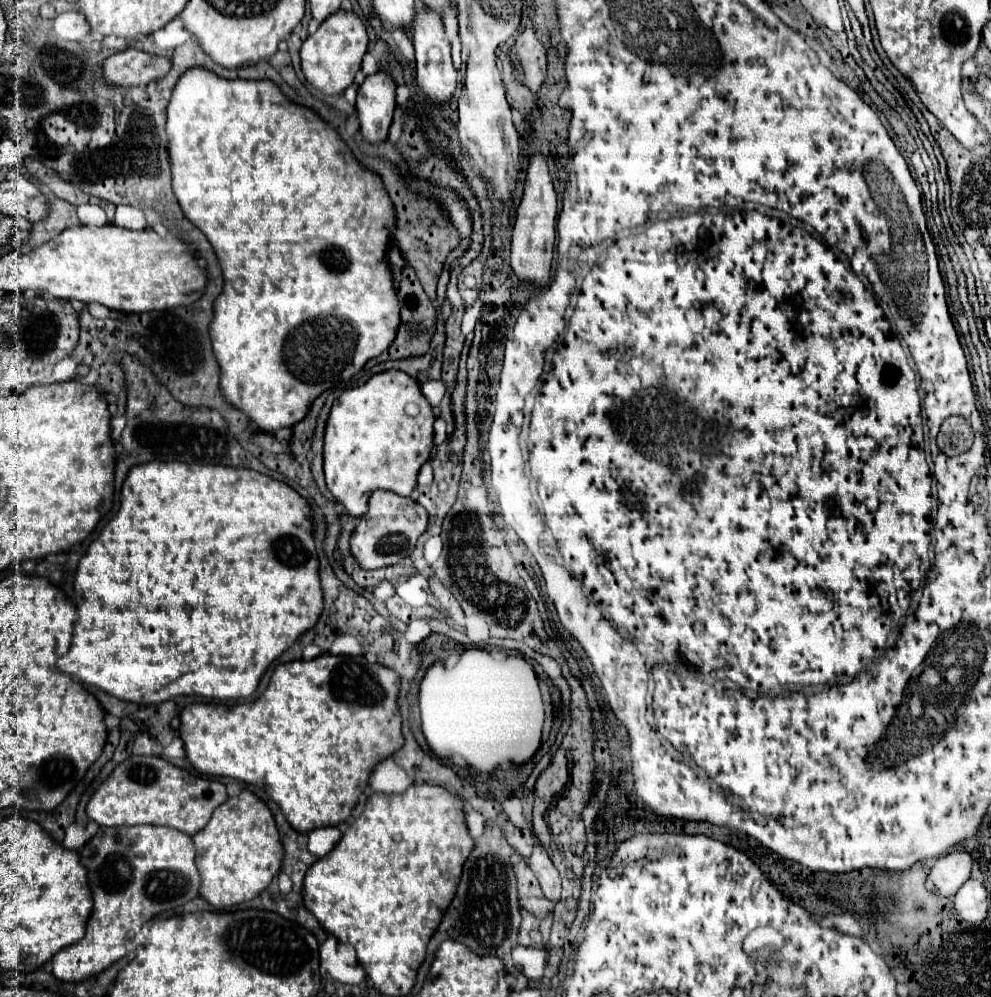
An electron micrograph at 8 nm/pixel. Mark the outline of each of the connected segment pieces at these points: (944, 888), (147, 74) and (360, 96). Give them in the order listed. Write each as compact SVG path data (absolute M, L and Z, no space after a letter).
M953 851L937 859L929 873L929 883L943 897L953 897L969 879L971 855L967 851Z
M125 49L119 53L113 53L105 59L103 65L103 81L107 87L147 87L151 81L159 81L167 75L171 67L171 61L165 57L153 57L149 53L143 53L139 49Z
M387 73L369 75L357 89L357 119L365 143L385 141L395 111L395 83Z

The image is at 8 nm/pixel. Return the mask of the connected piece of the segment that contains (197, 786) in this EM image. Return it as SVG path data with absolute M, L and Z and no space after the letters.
M135 755L119 763L113 773L95 789L87 803L87 817L99 827L131 827L131 825L167 825L187 835L207 825L213 809L227 799L225 785L215 779L195 777L161 757Z

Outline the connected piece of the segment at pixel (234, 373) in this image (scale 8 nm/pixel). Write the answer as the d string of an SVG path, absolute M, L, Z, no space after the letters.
M195 67L181 75L177 81L171 101L167 105L167 139L169 139L169 161L173 193L185 213L185 217L209 239L221 271L223 271L223 291L213 303L213 321L209 325L209 339L213 345L213 355L221 367L221 395L243 411L261 431L275 433L283 427L293 427L299 423L311 403L337 383L351 379L371 357L377 357L395 339L395 329L399 327L399 301L395 301L395 289L391 283L391 273L387 269L387 243L389 229L387 217L391 215L391 199L387 197L383 183L375 173L361 167L343 139L311 109L293 105L271 81L227 81L219 79L207 69Z

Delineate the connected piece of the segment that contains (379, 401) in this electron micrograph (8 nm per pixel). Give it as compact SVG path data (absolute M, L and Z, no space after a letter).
M395 369L373 375L365 385L349 389L335 399L325 425L323 471L327 489L333 493L335 501L343 505L347 515L361 517L367 511L369 493L375 489L387 489L399 495L409 495L413 491L417 473L429 459L429 451L433 447L433 421L435 415L427 399L421 395L417 381Z

